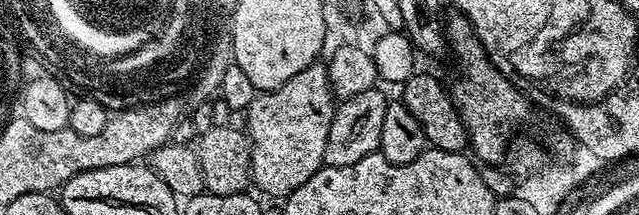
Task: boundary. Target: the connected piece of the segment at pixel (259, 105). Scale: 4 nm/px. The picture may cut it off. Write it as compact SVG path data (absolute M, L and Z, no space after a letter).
M323 62L310 64L302 73L290 77L286 85L276 91L265 91L257 94L256 100L246 108L248 127L246 134L250 144L250 179L260 191L268 195L286 197L298 185L306 185L314 173L325 166L326 137L330 137L330 125L338 106L332 94L332 86L328 80L328 69Z

